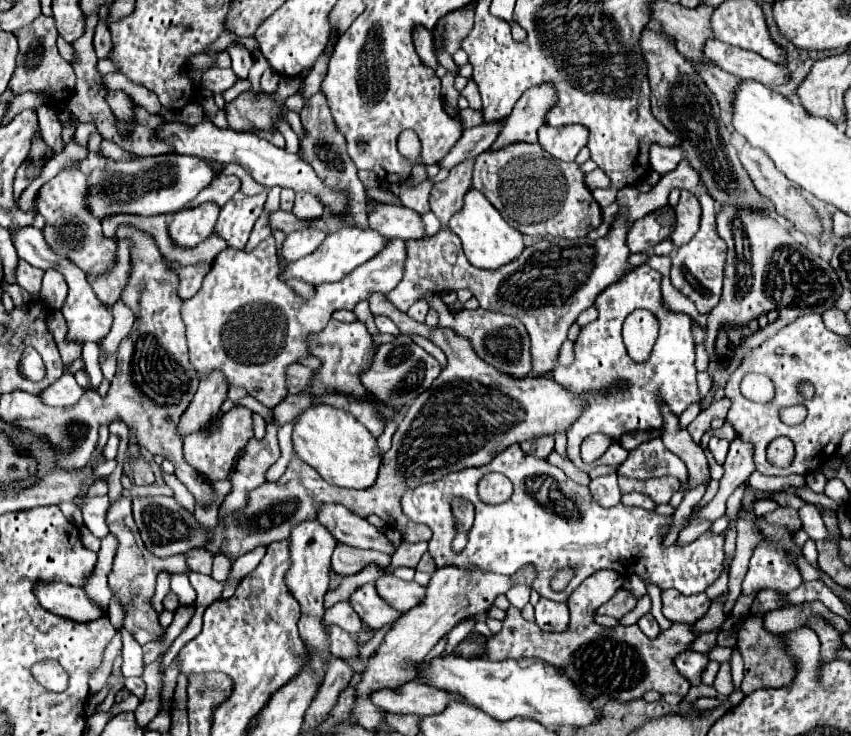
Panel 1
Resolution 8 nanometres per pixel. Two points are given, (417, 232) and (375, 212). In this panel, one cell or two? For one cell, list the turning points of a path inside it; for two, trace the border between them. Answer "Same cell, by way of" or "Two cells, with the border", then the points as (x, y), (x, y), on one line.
Same cell, by way of (394, 222)

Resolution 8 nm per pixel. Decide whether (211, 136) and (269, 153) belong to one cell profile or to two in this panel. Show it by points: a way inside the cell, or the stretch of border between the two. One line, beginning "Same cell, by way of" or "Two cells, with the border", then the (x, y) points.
Same cell, by way of (259, 149)

